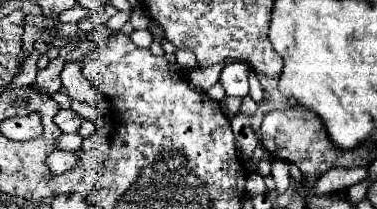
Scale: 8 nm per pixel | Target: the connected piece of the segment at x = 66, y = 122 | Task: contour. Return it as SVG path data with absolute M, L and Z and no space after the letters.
M71 109L59 111L53 121L55 121L55 125L57 125L63 133L77 133L77 129L79 129L79 125L81 125L81 117L79 117L75 111L71 111Z

